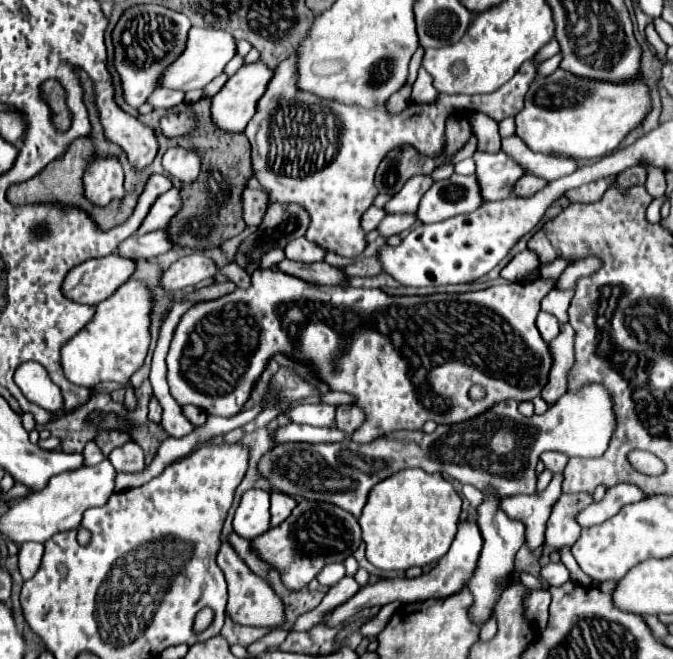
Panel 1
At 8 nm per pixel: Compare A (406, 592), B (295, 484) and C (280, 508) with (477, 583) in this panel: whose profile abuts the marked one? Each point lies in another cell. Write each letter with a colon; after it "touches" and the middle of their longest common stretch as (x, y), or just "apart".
A: touches (479, 553)
B: touches (492, 494)
C: apart

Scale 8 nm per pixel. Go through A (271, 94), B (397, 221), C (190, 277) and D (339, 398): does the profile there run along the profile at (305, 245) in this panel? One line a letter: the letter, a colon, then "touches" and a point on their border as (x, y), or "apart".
A: touches (316, 243)
B: apart
C: apart
D: apart

